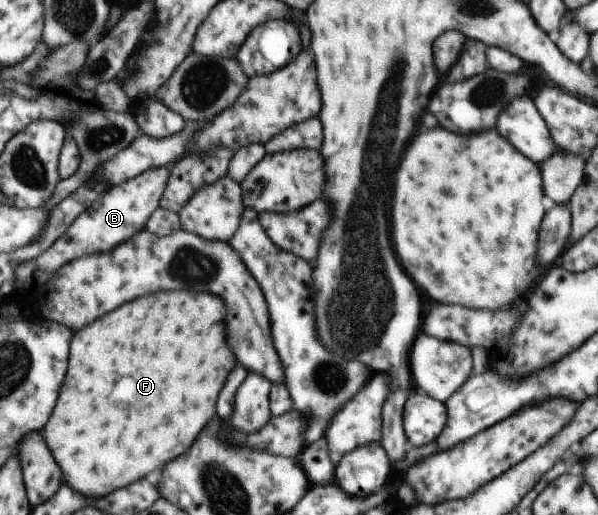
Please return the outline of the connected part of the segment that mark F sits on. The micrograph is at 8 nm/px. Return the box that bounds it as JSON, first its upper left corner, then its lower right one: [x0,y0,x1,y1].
[45,291,235,497]

